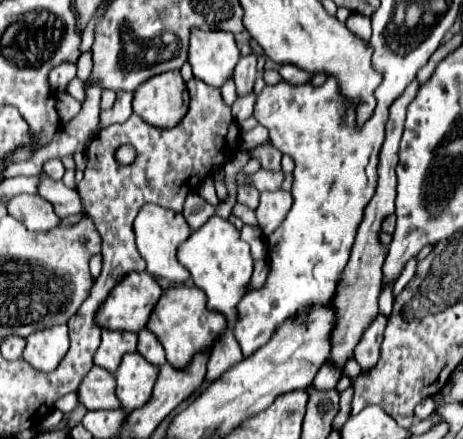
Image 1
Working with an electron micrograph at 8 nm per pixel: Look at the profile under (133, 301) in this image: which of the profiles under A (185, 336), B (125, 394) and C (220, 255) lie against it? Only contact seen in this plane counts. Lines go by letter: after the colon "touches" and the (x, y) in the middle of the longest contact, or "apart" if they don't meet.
A: touches (153, 308)
B: apart
C: apart

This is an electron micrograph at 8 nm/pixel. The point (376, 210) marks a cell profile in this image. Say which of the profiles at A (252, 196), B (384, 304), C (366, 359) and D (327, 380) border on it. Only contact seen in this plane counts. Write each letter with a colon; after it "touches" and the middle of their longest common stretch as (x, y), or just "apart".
A: apart
B: touches (377, 300)
C: touches (362, 334)
D: touches (334, 364)

